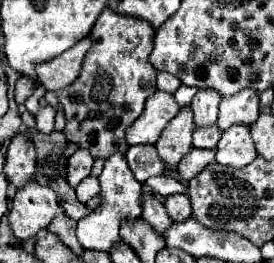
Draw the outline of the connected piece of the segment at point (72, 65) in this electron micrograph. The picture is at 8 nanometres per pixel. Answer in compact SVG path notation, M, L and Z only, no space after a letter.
M84 37L82 41L72 45L68 51L64 51L56 59L38 63L36 65L38 83L44 85L48 91L60 91L66 85L70 85L80 73L80 65L88 47L90 47L90 39Z

